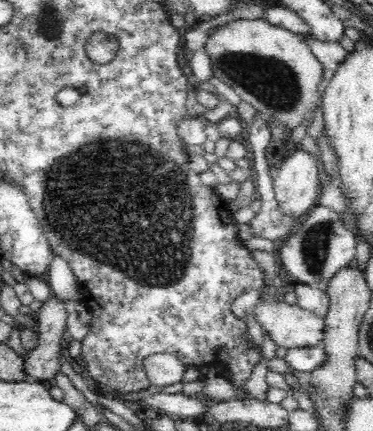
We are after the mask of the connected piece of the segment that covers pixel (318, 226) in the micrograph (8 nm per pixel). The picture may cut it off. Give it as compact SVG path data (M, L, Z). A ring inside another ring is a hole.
M320 204L314 206L291 236L278 246L281 262L293 280L325 292L328 287L319 284L331 282L343 268L347 267L356 255L356 248L357 238L354 238L353 232L341 222L340 215Z

